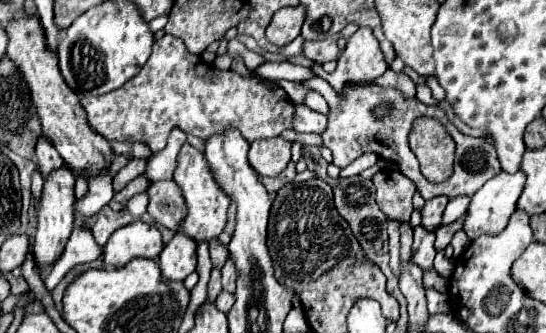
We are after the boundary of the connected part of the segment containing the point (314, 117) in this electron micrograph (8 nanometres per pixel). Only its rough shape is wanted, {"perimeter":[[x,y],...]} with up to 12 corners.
{"perimeter":[[297,105],[293,129],[321,135],[327,117]]}

